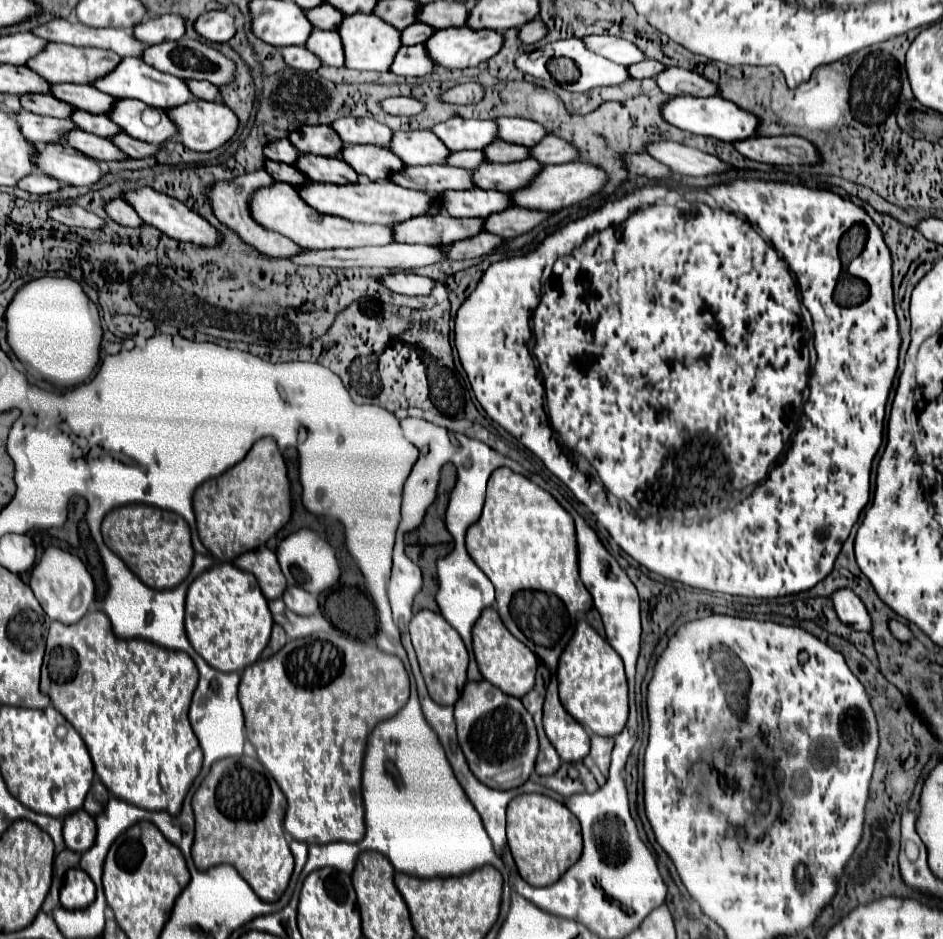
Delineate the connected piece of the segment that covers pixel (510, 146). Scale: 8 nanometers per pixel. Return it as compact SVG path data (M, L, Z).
M495 141L493 145L489 145L489 149L483 149L485 153L489 153L489 161L493 163L513 163L513 161L523 161L529 159L531 149L517 145L517 143L509 143L509 141Z

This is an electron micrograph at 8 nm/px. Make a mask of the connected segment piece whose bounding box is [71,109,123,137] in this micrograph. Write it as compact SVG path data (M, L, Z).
M75 109L71 119L77 121L79 129L93 133L93 135L99 135L99 137L115 137L115 135L123 133L123 129L105 115L93 115L93 113L85 113L85 111Z

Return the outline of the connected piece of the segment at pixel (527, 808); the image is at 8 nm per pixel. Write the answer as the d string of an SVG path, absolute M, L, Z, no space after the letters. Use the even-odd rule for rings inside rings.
M519 795L507 807L507 839L519 875L533 887L547 887L581 857L583 839L579 819L547 795Z

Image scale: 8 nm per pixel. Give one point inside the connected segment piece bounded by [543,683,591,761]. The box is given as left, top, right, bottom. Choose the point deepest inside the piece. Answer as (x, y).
(572, 743)

